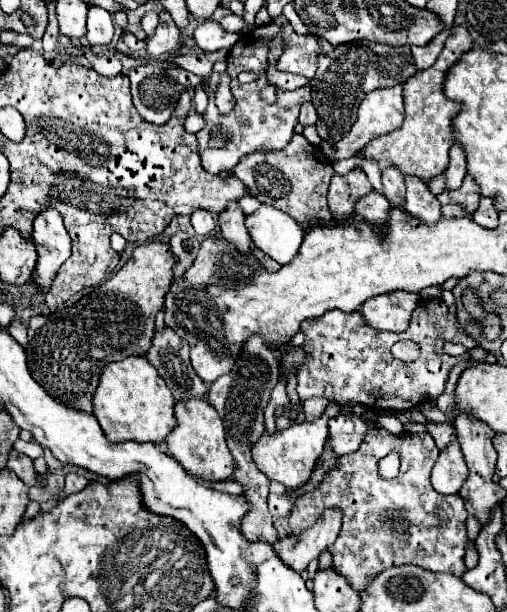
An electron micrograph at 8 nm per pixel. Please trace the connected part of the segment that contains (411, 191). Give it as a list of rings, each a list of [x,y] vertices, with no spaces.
[[[405,176],[405,210],[409,214],[415,214],[423,220],[439,220],[441,218],[441,204],[437,202],[437,196],[429,190],[429,186],[417,178],[417,176]]]

